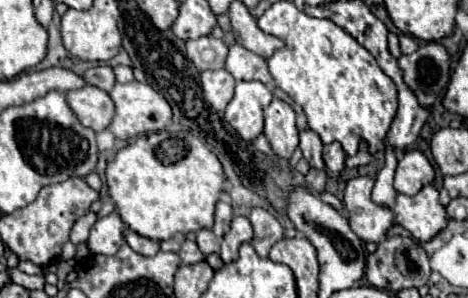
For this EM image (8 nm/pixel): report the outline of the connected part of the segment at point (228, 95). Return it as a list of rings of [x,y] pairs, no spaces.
[[[203,71],[201,73],[201,89],[205,95],[205,101],[217,111],[223,113],[229,101],[233,99],[233,87],[235,79],[229,71]]]

